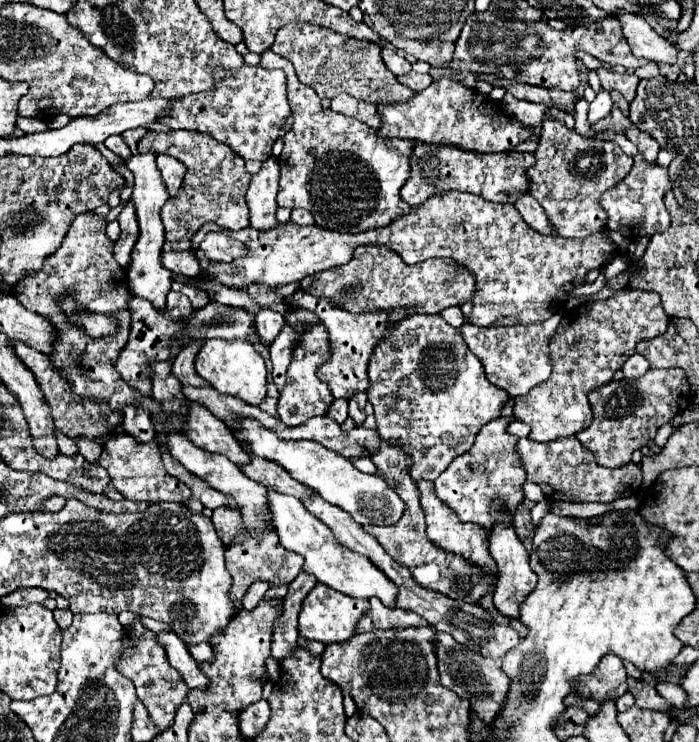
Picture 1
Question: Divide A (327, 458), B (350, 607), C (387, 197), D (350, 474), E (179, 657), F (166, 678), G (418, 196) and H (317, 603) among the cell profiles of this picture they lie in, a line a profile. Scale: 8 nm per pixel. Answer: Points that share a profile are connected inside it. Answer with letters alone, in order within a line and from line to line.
A D
B H
C
E
F
G

